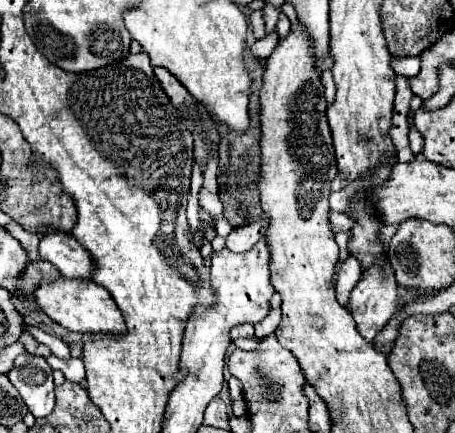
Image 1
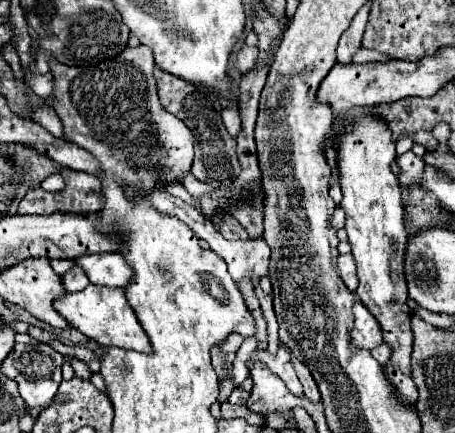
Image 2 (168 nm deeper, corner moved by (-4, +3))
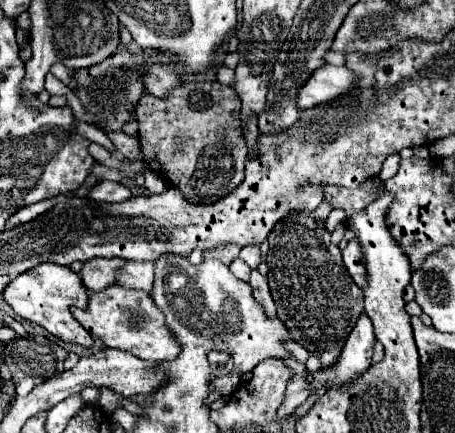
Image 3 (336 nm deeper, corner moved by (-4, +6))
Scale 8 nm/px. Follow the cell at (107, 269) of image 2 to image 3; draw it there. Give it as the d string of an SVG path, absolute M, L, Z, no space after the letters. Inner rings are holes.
M126 260L124 266L118 270L118 286L124 288L138 288L144 292L152 292L152 284L154 284L154 264L146 262L146 264L138 264L134 260Z

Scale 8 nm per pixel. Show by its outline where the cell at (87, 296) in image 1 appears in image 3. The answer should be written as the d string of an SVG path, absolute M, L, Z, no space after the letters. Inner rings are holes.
M110 286L102 292L96 292L90 296L88 310L74 308L74 318L94 338L102 340L104 346L130 352L142 360L148 358L152 362L166 362L166 360L174 360L182 352L180 342L166 326L164 312L154 304L150 294L146 294L142 290Z

